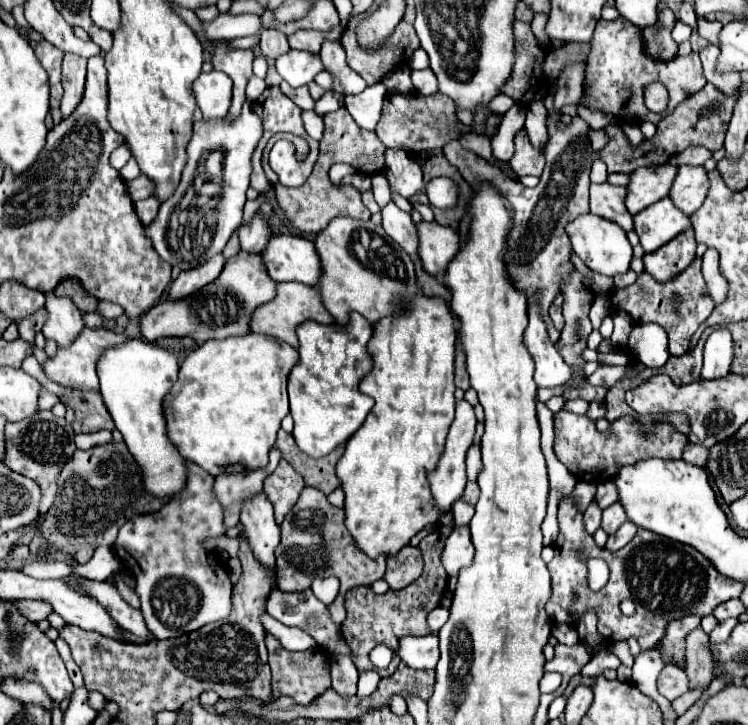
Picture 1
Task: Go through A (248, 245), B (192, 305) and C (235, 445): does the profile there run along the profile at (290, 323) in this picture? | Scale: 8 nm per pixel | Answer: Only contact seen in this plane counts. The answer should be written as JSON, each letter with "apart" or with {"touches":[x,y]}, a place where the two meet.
{"A":"apart","B":{"touches":[261,305]},"C":{"touches":[274,338]}}

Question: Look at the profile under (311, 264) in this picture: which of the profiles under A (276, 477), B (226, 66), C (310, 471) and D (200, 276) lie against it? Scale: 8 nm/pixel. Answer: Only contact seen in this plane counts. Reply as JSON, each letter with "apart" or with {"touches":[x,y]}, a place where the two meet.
{"A":"apart","B":"apart","C":"apart","D":"apart"}

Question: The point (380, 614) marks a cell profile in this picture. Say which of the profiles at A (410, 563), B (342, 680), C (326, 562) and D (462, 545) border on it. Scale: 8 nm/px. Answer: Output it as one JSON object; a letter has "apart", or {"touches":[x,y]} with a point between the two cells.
{"A":{"touches":[418,577]},"B":{"touches":[354,664]},"C":{"touches":[357,586]},"D":{"touches":[446,571]}}

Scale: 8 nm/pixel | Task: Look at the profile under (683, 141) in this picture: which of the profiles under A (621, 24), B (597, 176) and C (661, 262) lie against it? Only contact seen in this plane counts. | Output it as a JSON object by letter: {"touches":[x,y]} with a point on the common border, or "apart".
{"A":{"touches":[680,103]},"B":{"touches":[604,163]},"C":"apart"}

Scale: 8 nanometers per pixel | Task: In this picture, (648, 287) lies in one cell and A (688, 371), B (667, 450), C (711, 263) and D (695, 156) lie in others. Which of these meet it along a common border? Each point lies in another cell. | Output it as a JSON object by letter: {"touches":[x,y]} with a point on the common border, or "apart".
{"A":{"touches":[681,354]},"B":"apart","C":{"touches":[705,283]},"D":"apart"}

